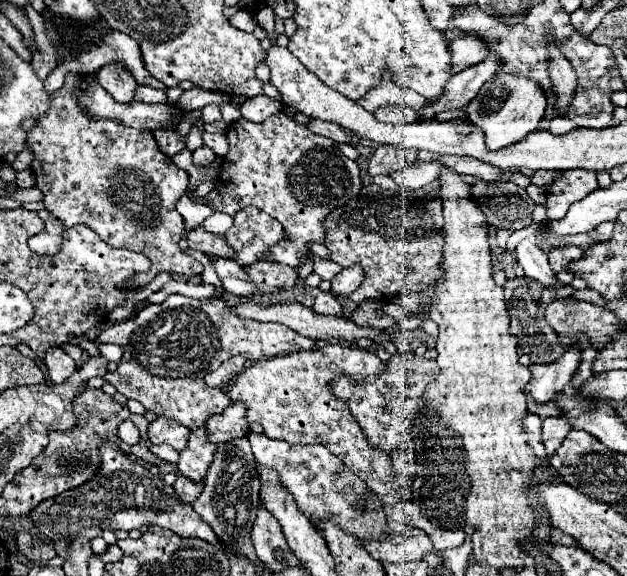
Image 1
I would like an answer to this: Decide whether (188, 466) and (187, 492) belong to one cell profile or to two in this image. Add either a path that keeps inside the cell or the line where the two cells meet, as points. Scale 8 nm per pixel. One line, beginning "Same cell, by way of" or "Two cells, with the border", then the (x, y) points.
Two cells, with the border (180, 475), (185, 476), (185, 478), (188, 478), (193, 482), (203, 484)

